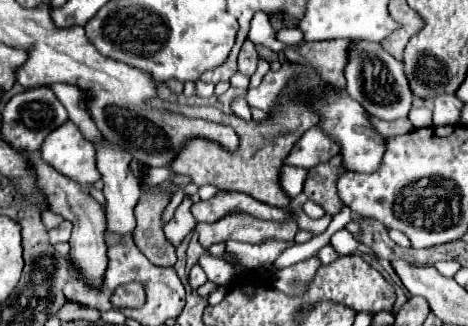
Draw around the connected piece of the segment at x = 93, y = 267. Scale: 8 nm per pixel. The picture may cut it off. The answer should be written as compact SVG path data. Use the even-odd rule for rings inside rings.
M40 150L38 152L20 152L26 162L32 162L32 166L36 166L36 178L40 178L40 186L44 186L44 194L48 194L48 202L52 202L50 210L62 214L66 220L74 222L74 230L72 230L72 238L70 238L70 258L74 260L80 276L84 278L84 284L90 284L94 290L100 290L100 286L104 284L104 274L108 268L108 248L104 242L104 232L106 232L106 218L104 218L104 210L102 206L84 190L84 186L80 186L78 182L72 182L70 178L66 178L64 174L60 174L58 170L54 170L54 166L48 166L48 162L44 162L44 158L40 158Z

